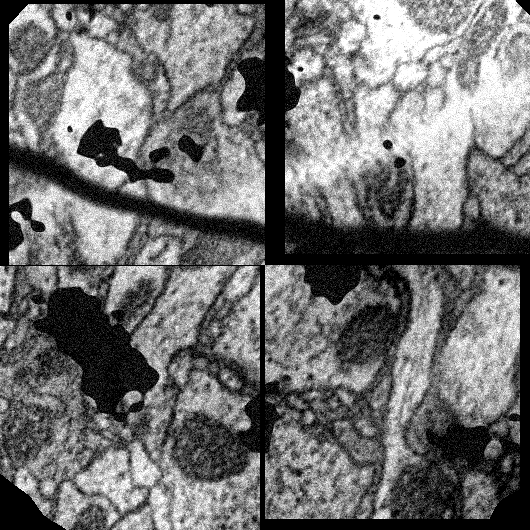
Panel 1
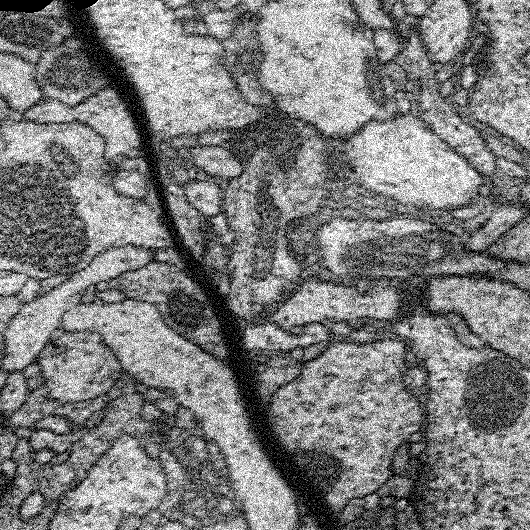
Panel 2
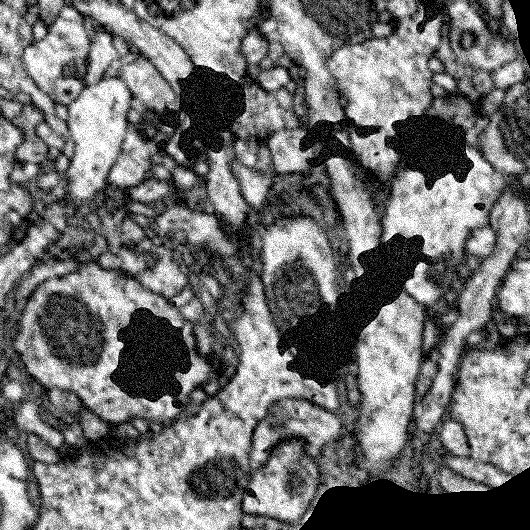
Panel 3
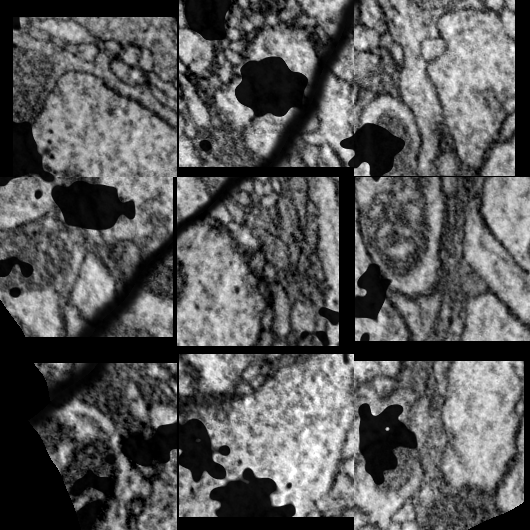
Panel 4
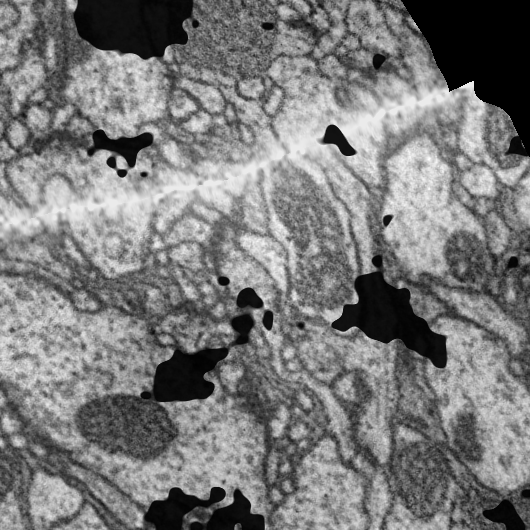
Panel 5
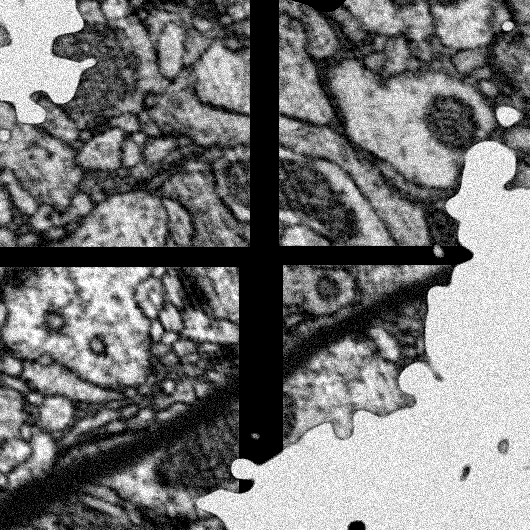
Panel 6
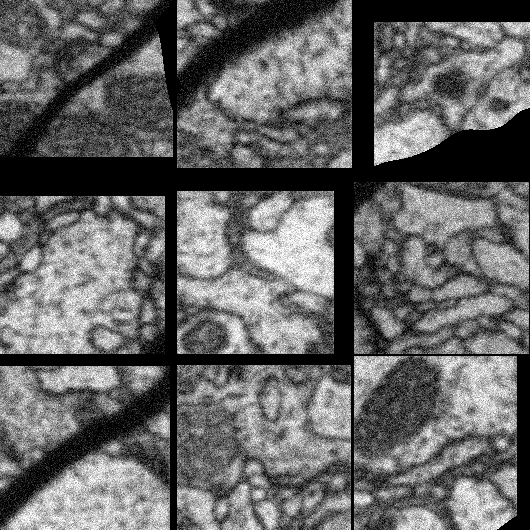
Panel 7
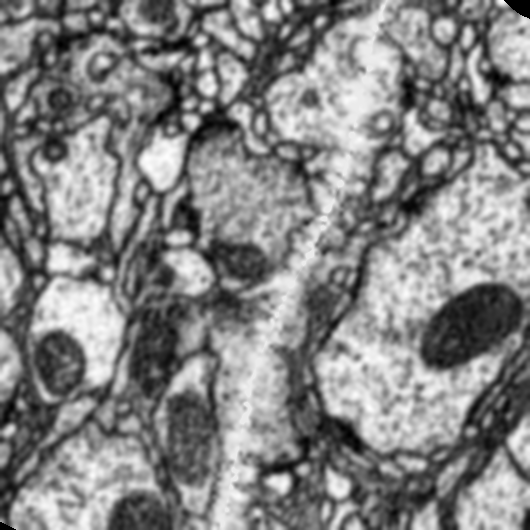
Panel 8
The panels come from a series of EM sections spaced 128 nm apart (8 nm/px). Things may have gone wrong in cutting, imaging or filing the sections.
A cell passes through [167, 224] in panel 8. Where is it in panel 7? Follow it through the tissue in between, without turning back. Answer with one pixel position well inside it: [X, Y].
[329, 506]

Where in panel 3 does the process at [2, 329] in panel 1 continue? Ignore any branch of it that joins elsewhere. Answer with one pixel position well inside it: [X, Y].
[453, 437]

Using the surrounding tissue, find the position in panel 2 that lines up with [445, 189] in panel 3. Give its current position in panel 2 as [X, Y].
[318, 70]

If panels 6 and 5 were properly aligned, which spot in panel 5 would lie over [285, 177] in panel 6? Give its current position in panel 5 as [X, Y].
[304, 206]

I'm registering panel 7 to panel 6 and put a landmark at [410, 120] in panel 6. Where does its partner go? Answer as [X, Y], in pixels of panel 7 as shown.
[300, 239]

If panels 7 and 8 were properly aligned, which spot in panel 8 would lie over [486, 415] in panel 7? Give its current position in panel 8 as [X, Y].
[446, 422]

